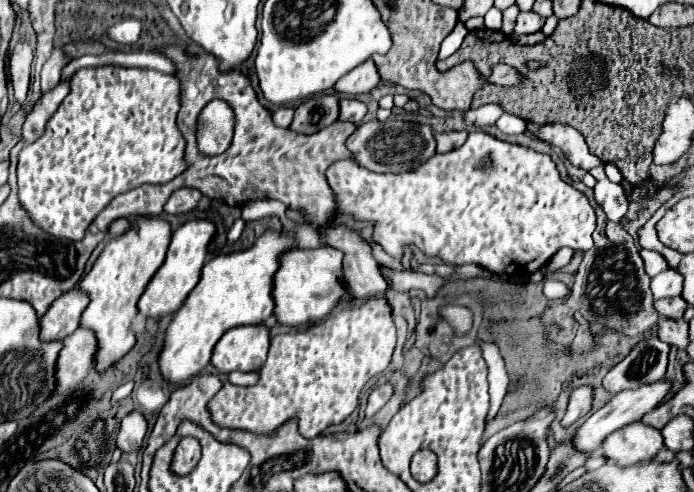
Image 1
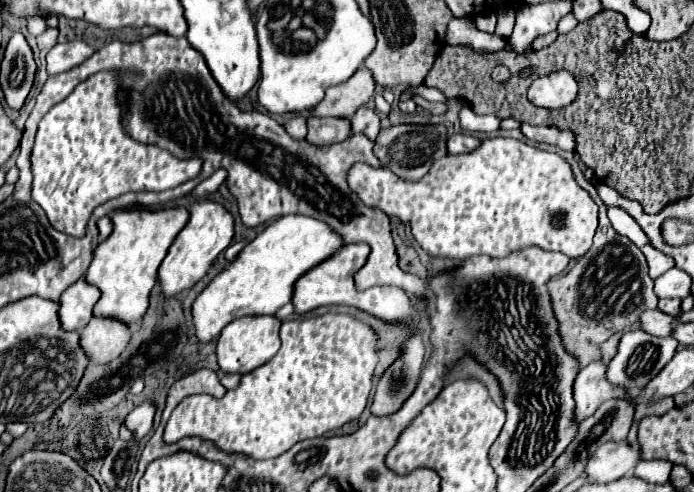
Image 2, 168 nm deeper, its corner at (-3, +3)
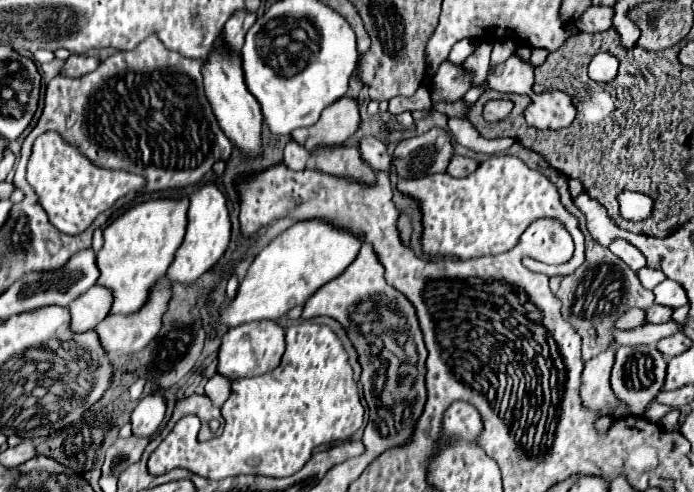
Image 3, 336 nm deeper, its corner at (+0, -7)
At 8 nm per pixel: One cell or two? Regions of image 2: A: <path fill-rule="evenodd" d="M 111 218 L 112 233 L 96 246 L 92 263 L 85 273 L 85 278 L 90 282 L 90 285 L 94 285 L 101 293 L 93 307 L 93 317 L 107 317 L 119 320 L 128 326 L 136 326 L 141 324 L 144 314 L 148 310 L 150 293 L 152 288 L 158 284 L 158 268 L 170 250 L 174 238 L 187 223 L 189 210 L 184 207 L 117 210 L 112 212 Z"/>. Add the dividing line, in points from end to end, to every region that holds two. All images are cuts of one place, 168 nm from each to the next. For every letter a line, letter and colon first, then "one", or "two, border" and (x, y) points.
A: one

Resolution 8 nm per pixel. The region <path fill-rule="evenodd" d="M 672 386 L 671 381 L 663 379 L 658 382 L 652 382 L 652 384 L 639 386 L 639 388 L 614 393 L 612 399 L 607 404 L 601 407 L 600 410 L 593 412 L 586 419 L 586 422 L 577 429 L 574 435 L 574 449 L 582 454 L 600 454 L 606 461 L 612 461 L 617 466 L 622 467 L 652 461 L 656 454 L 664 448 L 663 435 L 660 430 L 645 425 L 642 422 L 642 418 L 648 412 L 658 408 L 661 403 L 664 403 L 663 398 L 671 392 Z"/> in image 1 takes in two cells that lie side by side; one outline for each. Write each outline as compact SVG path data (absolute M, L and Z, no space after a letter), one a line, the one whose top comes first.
M663 379L658 382L652 382L652 384L639 386L639 388L614 393L607 404L601 407L600 410L593 412L586 419L586 422L577 429L574 435L574 449L582 454L599 454L601 444L609 434L616 432L620 428L625 428L629 424L642 421L645 414L664 403L663 398L671 392L672 386L671 381Z
M639 421L609 434L599 454L617 466L628 467L652 461L663 448L661 431Z

